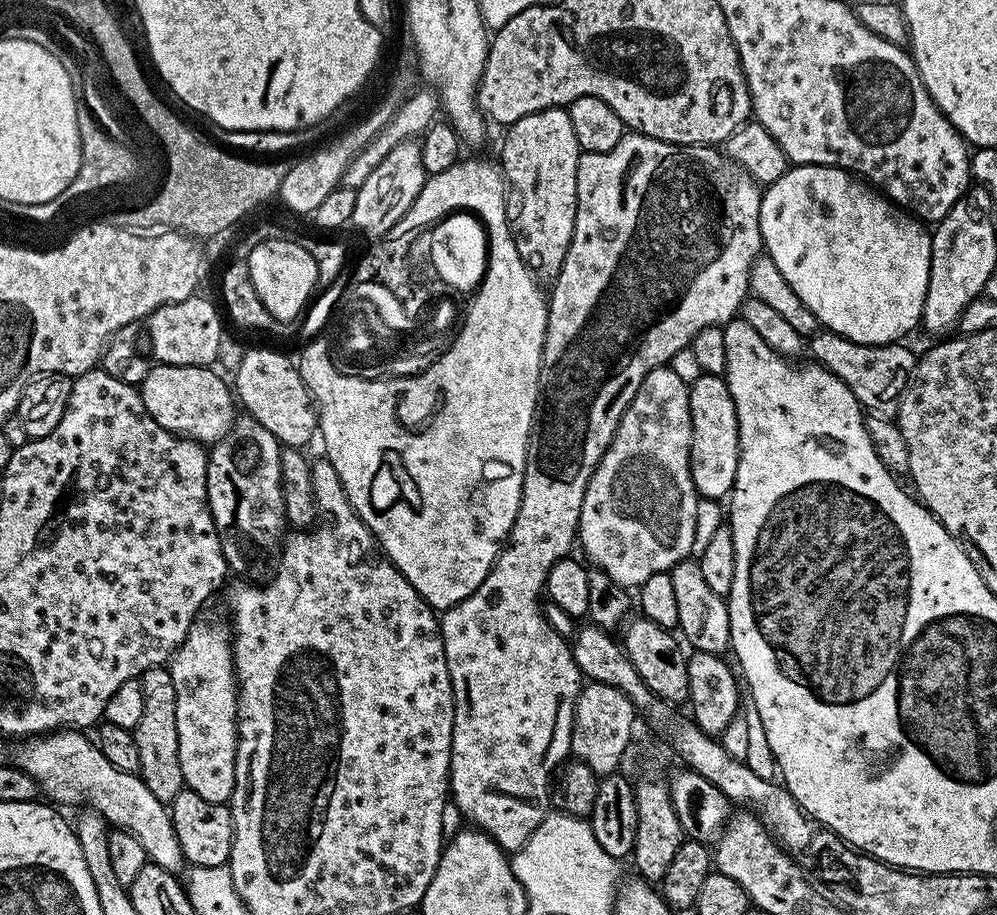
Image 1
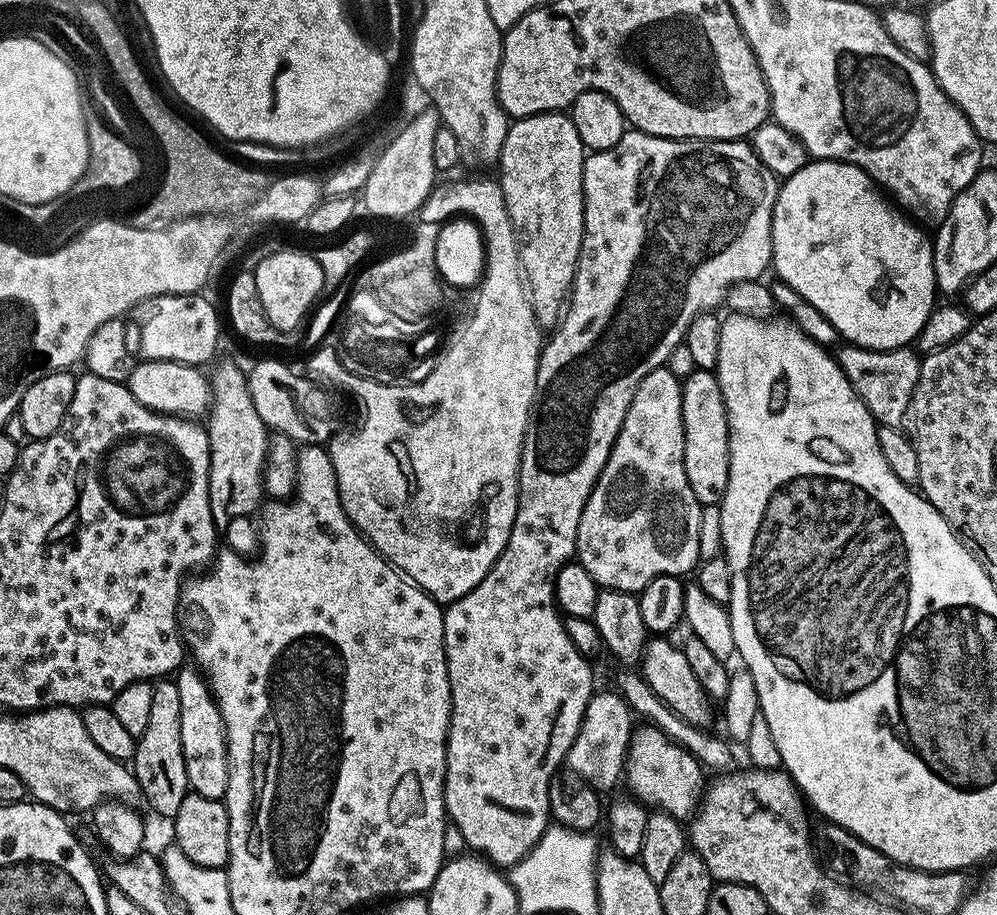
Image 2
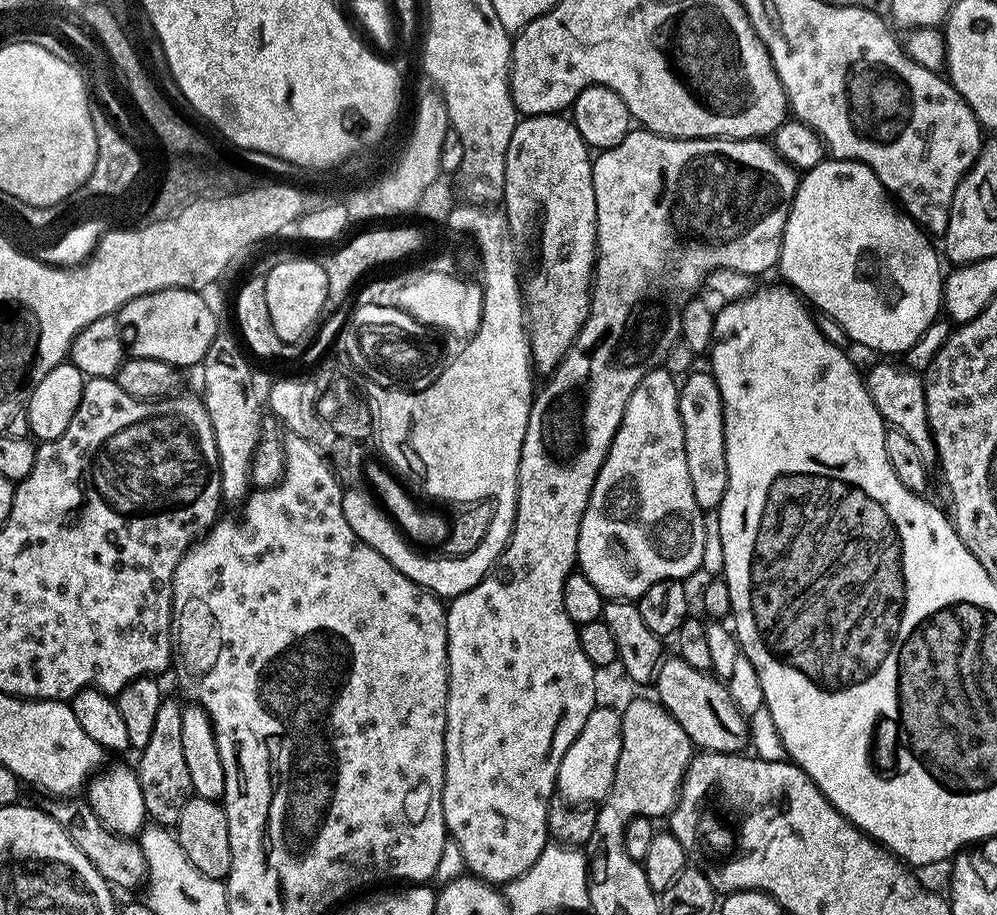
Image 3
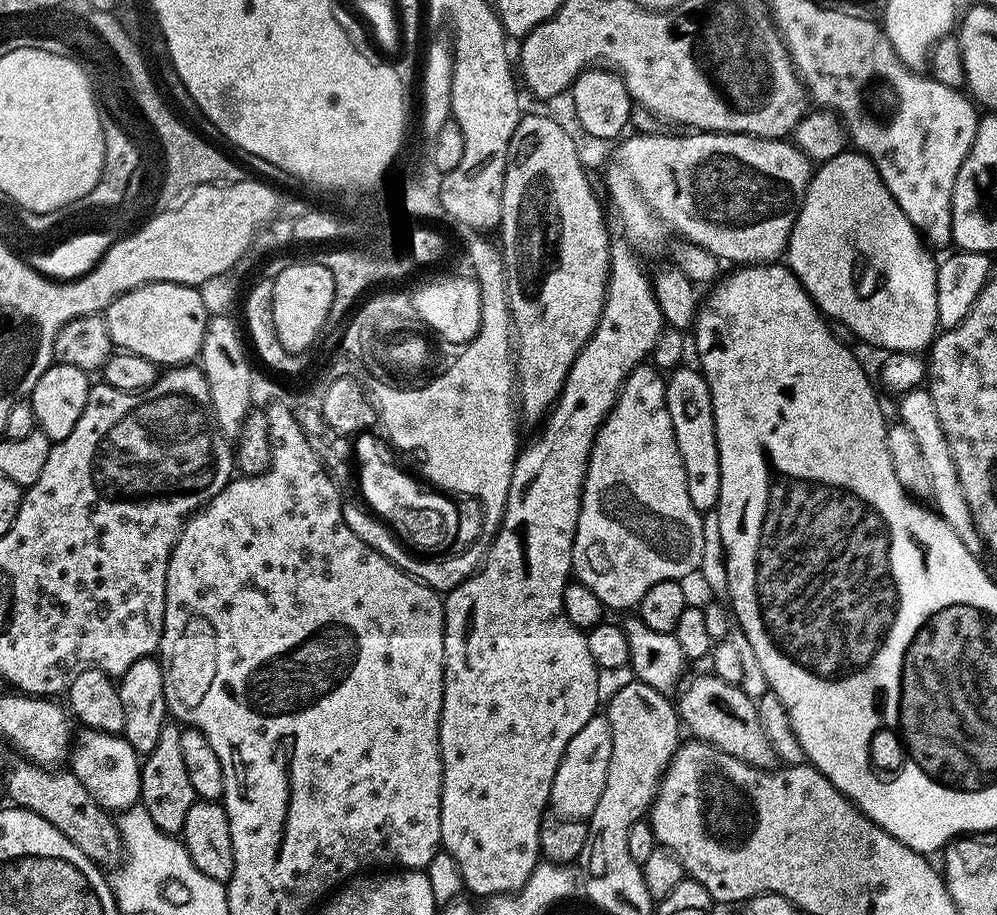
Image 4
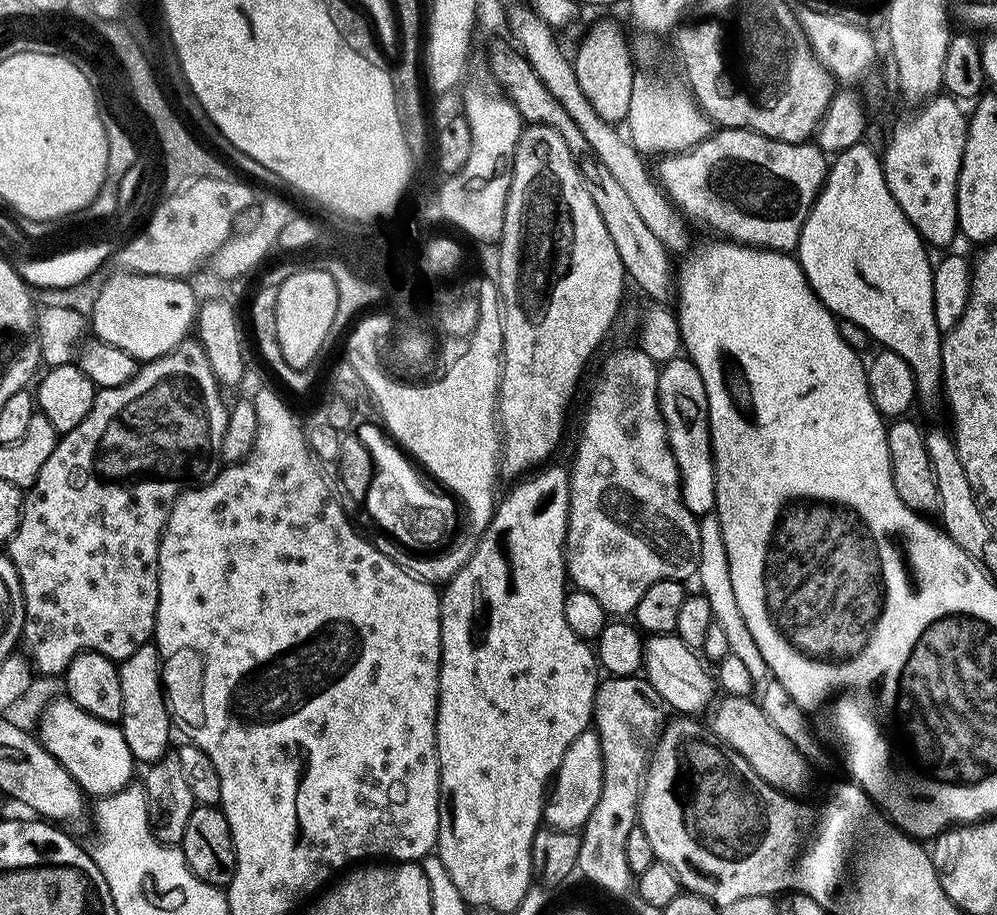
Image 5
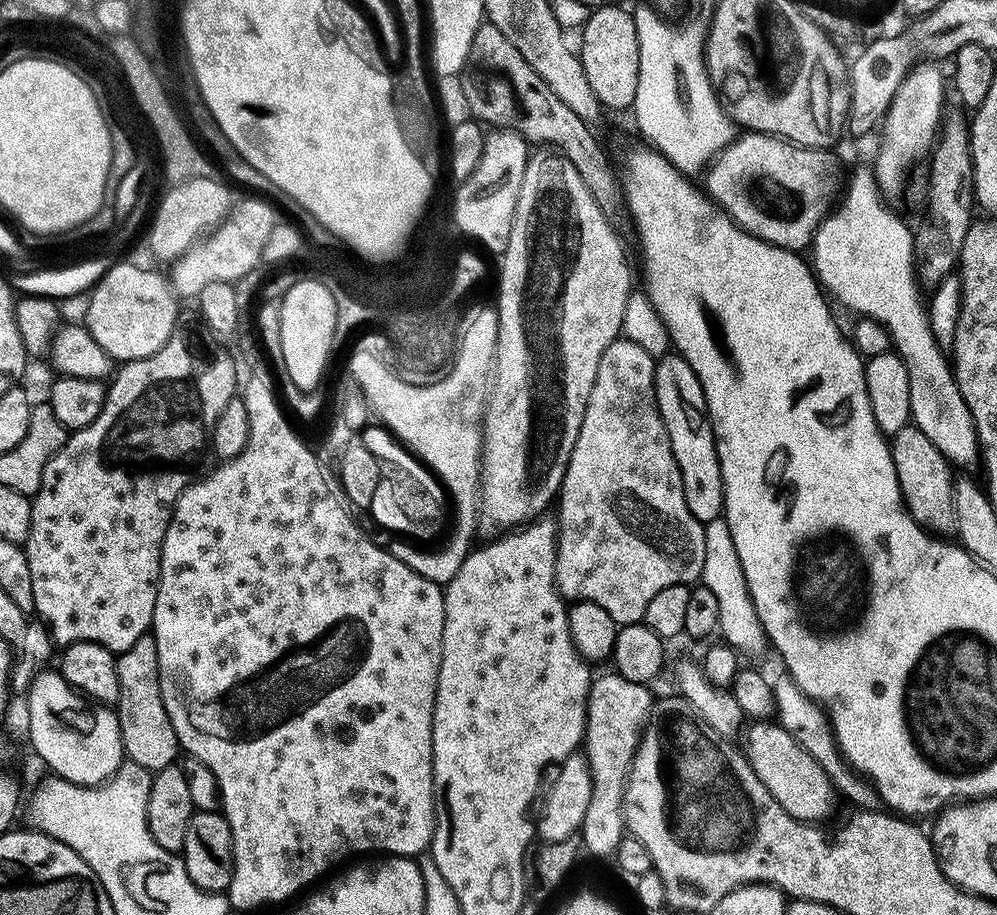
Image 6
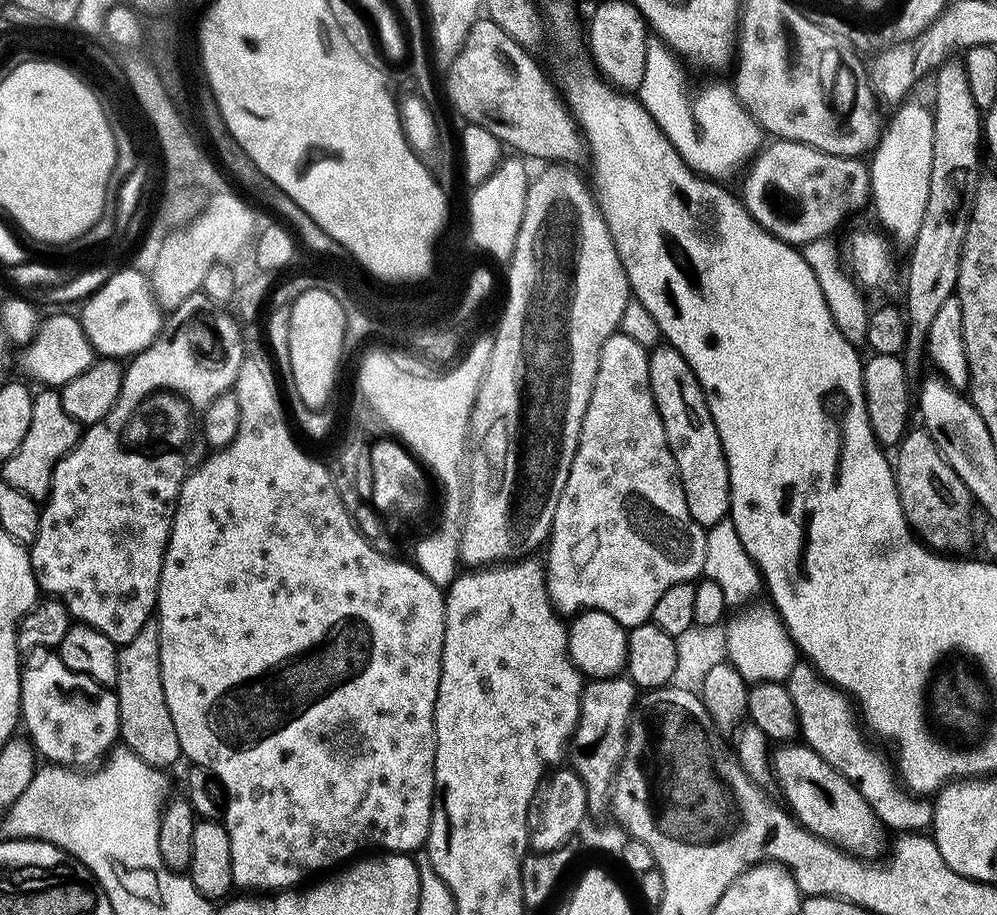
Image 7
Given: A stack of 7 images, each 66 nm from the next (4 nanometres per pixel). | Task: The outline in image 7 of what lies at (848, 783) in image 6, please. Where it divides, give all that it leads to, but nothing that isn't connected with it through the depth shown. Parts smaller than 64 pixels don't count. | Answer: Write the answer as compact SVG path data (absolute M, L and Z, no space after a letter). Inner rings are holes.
M797 662L787 678L786 687L794 702L796 720L800 723L799 735L803 743L813 748L822 759L830 762L830 766L834 766L834 770L838 770L838 774L842 774L842 778L854 785L858 794L862 794L862 798L870 804L870 810L874 810L885 829L892 831L893 828L893 833L896 834L916 834L931 825L931 803L902 790L889 761L887 764L864 741L865 733L858 727L853 701L845 693L827 680L818 678L816 669L807 662Z

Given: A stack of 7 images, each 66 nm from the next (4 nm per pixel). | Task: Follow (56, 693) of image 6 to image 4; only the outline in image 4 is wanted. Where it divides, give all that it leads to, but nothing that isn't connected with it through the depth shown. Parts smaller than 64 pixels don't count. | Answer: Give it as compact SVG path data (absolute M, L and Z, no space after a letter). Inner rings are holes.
M81 727L75 733L70 749L70 771L82 782L84 789L102 806L109 814L122 814L127 808L137 807L140 798L140 766L142 760L130 742L123 735L111 732L99 732L93 728Z

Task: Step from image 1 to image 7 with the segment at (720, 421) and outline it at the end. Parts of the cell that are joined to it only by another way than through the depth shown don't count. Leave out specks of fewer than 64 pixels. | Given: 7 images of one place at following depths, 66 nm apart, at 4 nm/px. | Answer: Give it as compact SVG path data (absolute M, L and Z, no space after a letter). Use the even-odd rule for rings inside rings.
M661 342L649 351L648 365L650 390L654 394L662 426L666 430L666 442L676 463L680 485L686 494L690 518L694 518L694 522L707 530L725 519L732 507L730 474L718 430L710 418L708 403L704 400L704 391L694 370L690 370L686 358L682 358L678 350L674 350L667 342Z

